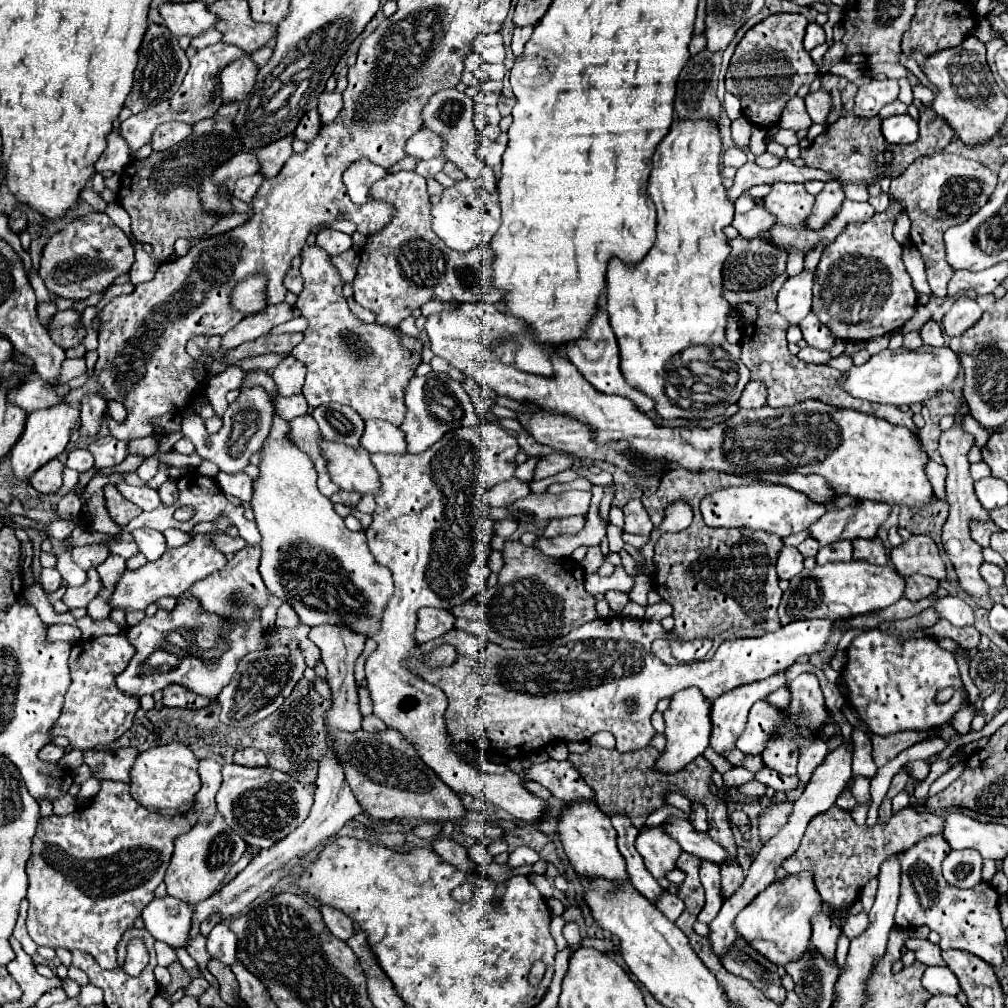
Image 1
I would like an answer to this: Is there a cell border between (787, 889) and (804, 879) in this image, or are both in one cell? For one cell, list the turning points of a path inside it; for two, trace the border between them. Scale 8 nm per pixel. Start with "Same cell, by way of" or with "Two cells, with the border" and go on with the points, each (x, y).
Same cell, by way of (804, 881)

